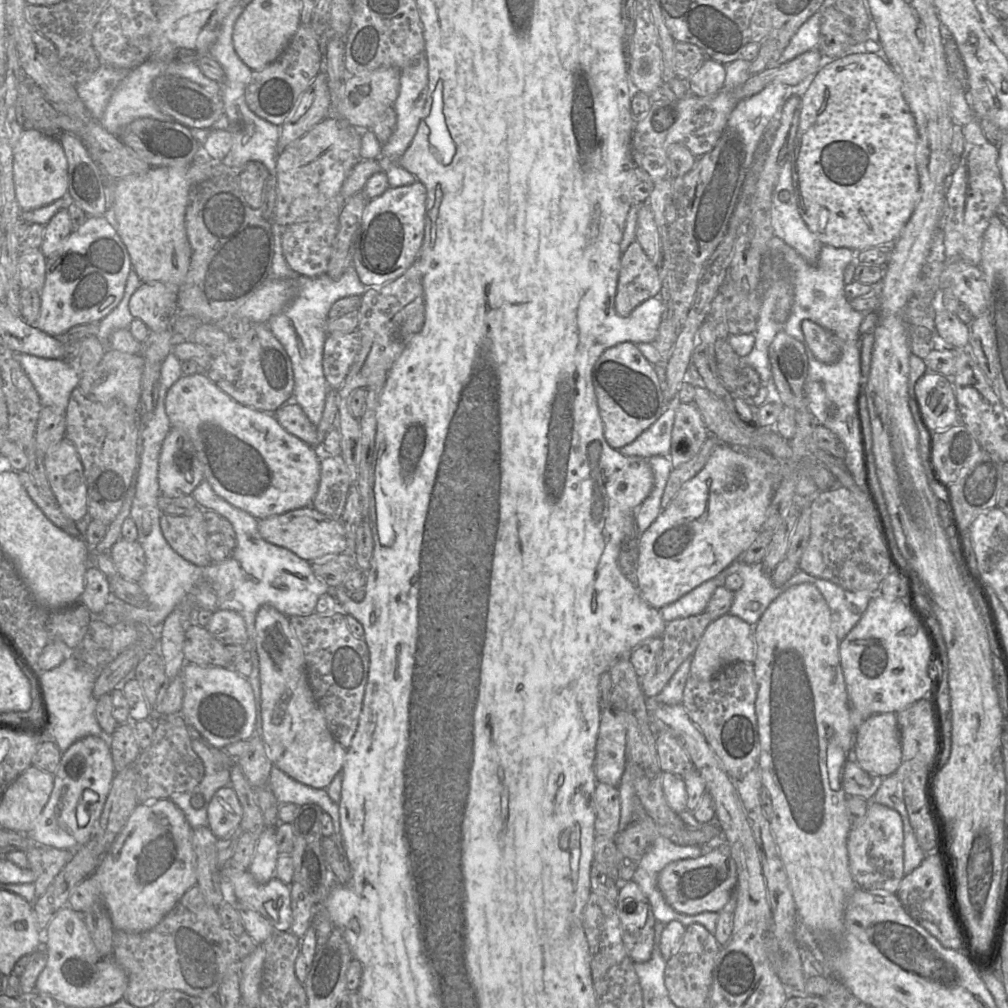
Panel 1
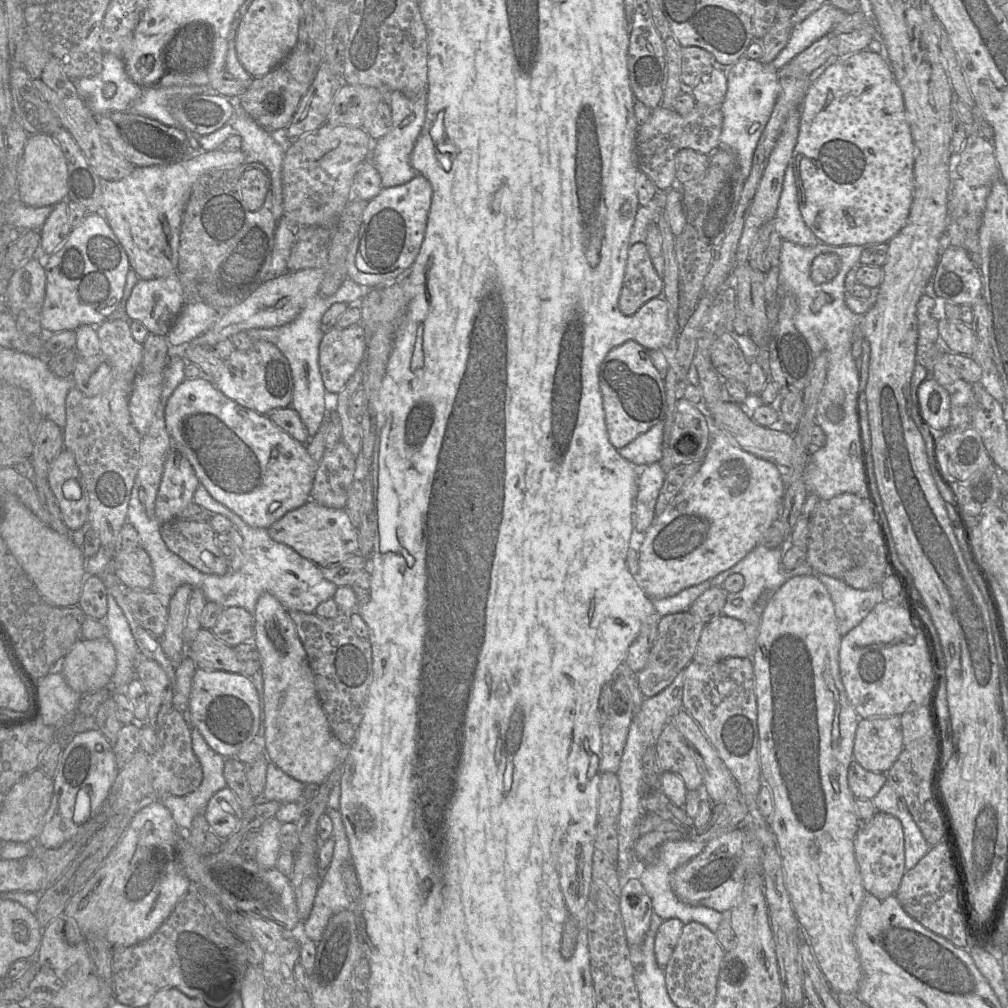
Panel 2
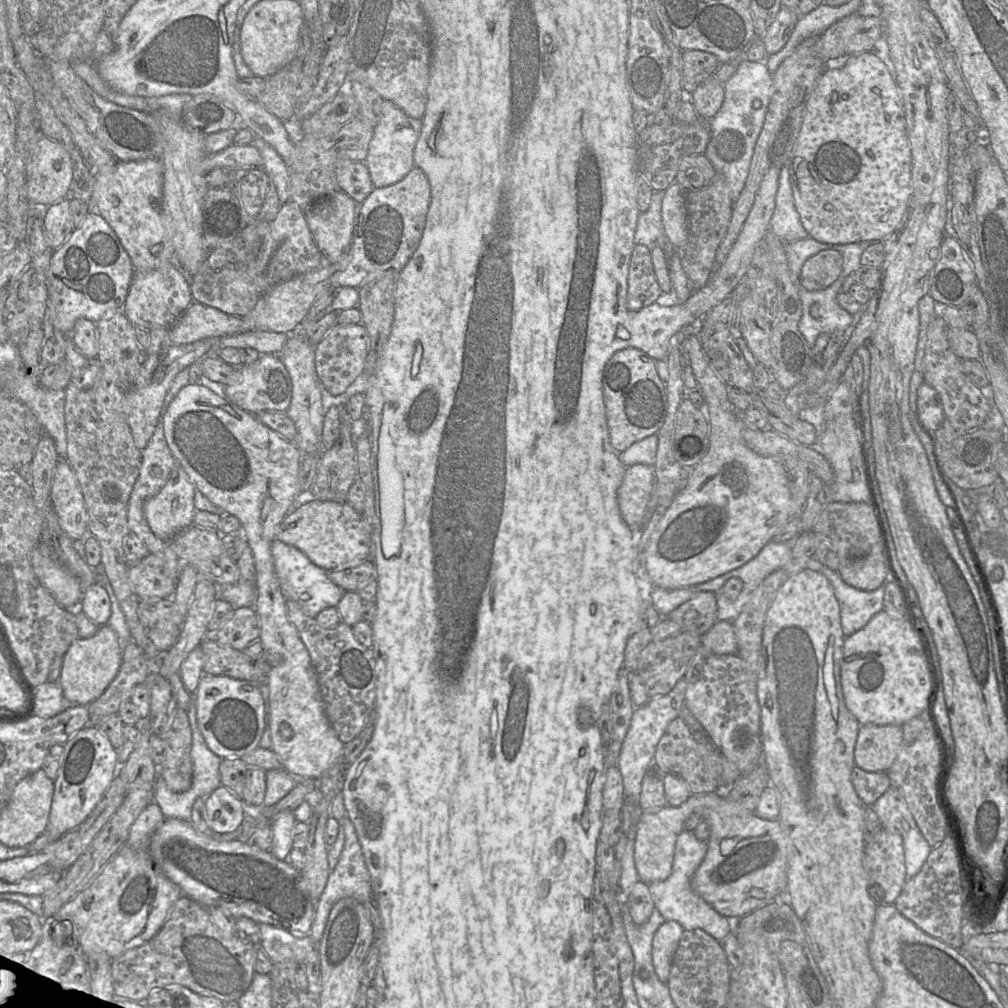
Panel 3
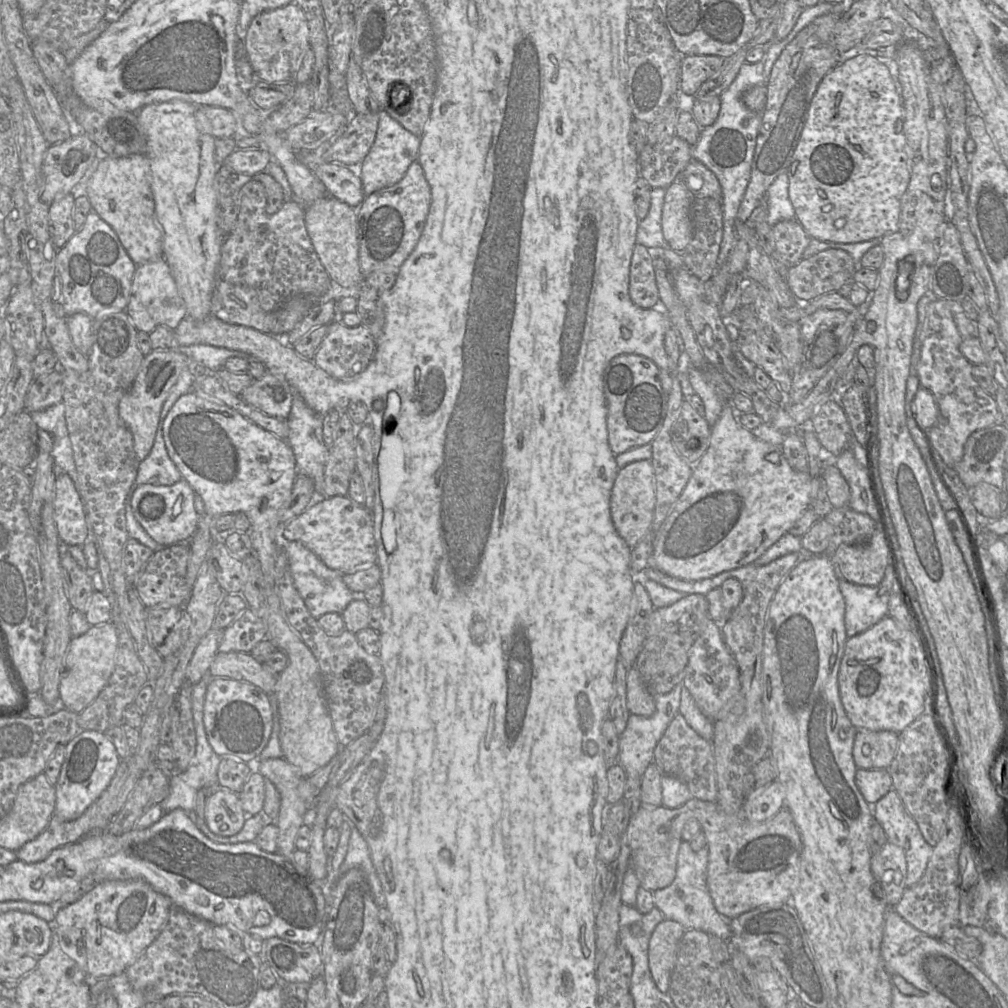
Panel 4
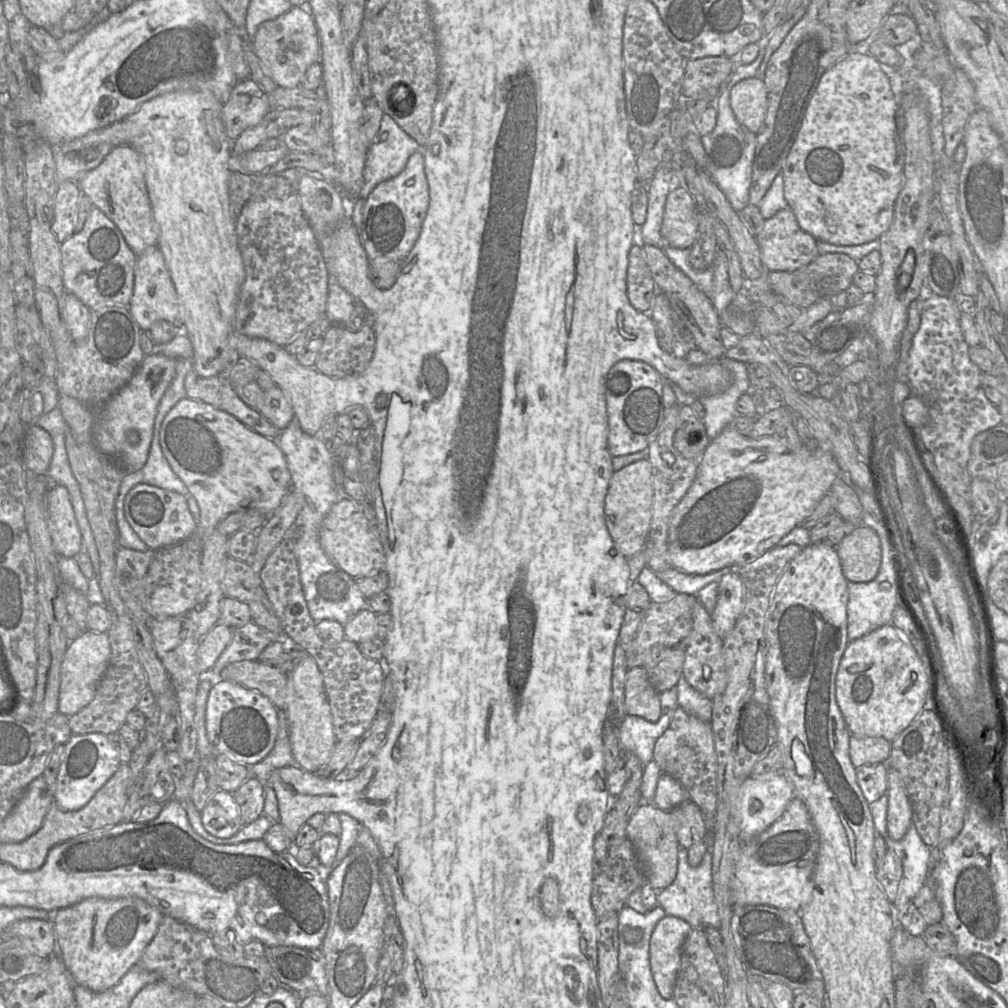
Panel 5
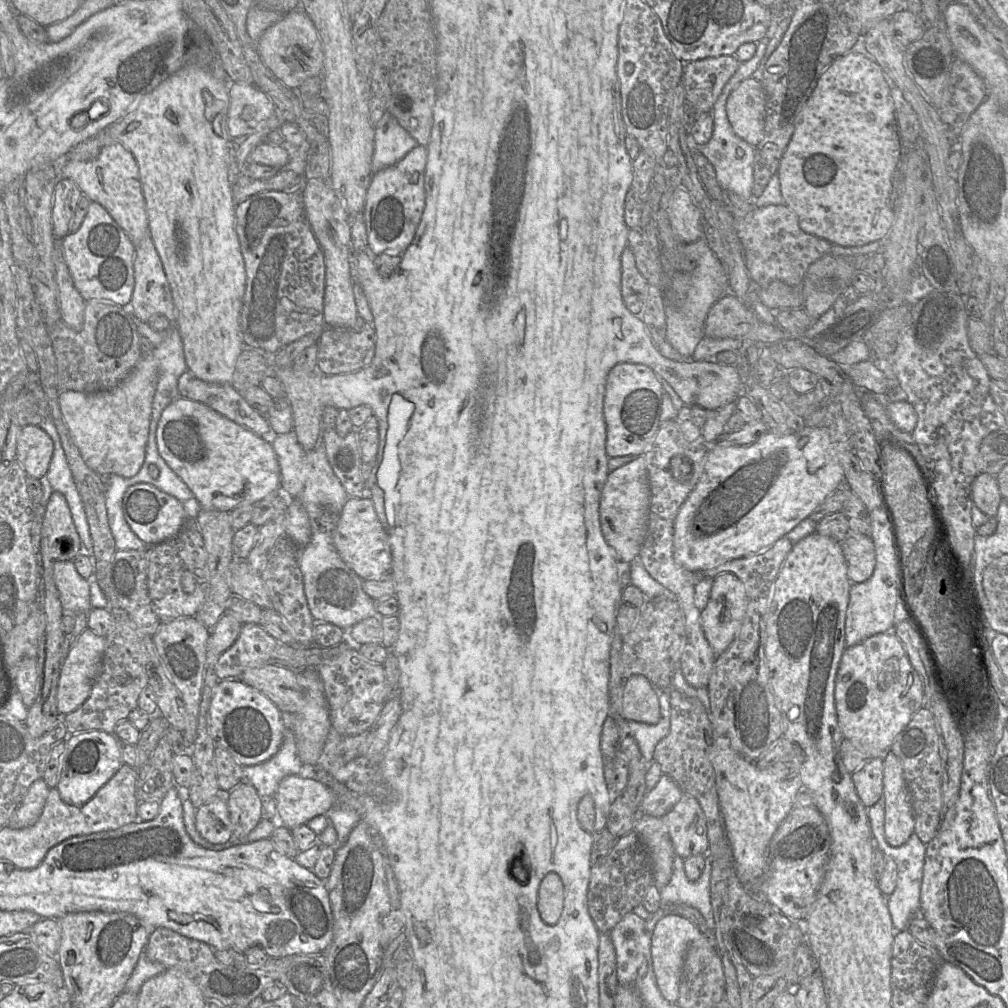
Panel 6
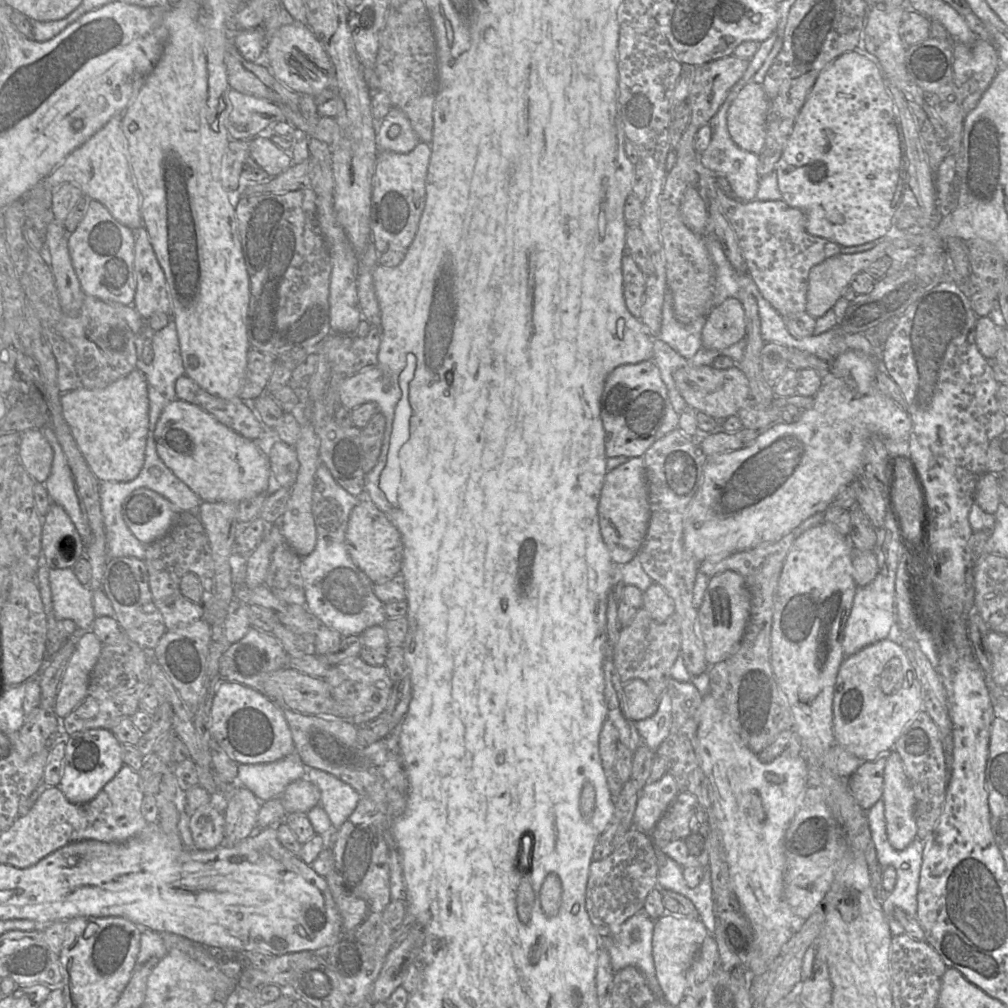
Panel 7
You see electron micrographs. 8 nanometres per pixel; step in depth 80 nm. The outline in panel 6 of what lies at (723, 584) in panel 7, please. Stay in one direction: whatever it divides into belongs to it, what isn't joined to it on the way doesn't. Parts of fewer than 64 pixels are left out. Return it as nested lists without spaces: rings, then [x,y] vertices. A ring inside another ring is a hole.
[[[725,572],[713,580],[710,597],[701,611],[704,635],[716,655],[723,653],[735,639],[747,609],[747,595],[742,581],[733,573]]]

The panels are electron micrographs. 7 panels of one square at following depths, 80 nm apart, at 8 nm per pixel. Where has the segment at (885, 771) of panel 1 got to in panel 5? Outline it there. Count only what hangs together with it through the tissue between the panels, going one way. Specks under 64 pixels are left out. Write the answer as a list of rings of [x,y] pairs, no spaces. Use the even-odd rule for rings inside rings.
[[[854,736],[850,738],[849,755],[857,768],[865,764],[886,763],[891,753],[891,742],[882,737]]]

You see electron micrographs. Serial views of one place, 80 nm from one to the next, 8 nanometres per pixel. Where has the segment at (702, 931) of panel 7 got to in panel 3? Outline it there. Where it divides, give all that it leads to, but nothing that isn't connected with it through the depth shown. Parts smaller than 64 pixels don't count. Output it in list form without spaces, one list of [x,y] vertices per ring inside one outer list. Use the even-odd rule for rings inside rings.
[[[665,920],[656,930],[652,940],[652,963],[657,977],[668,982],[669,974],[684,928],[676,921]]]

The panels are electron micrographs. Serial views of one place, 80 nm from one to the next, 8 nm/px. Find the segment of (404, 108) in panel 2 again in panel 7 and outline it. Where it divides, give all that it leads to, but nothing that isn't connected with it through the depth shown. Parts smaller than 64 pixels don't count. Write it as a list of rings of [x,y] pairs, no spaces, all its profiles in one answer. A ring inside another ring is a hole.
[[[392,107],[381,121],[376,121],[378,152],[409,153],[419,142],[410,120],[397,107]]]

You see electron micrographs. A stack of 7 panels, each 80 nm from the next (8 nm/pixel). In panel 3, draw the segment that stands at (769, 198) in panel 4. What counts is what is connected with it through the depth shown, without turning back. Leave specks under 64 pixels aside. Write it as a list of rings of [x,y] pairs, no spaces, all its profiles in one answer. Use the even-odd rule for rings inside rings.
[[[781,167],[770,229],[784,242],[793,242],[809,237],[795,207],[789,167]]]

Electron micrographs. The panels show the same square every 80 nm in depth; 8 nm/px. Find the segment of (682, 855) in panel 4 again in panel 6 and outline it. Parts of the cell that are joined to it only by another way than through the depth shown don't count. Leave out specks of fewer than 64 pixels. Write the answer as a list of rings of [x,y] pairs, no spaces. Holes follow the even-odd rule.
[[[675,855],[670,881],[660,889],[662,905],[684,903],[696,908],[704,917],[707,928],[714,929],[715,922],[710,902],[710,877],[713,858],[705,855],[705,867],[700,877],[690,881],[684,870],[685,859]]]

